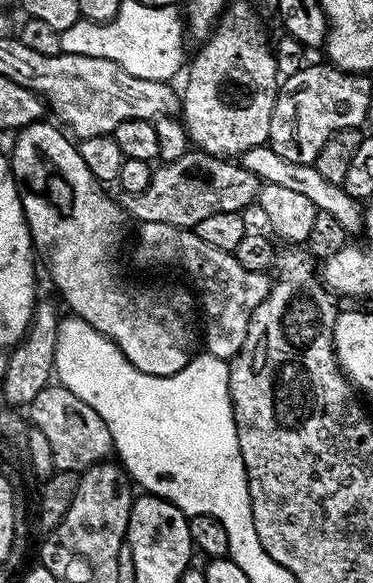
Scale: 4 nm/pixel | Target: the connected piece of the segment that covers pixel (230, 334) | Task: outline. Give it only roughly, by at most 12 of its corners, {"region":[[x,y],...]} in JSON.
{"region":[[143,223],[137,259],[188,272],[203,348],[231,362],[269,274],[191,229]]}

